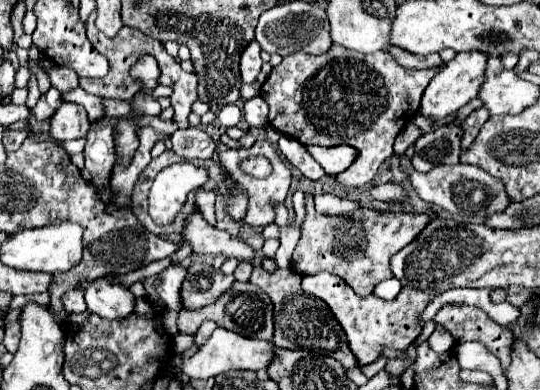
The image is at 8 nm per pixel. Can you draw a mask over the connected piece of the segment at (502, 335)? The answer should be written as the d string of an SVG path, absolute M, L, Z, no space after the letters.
M445 305L433 317L435 327L447 329L457 343L461 341L479 341L487 345L499 359L503 367L509 367L509 347L511 331L503 329L499 323L491 321L487 313L469 305Z

